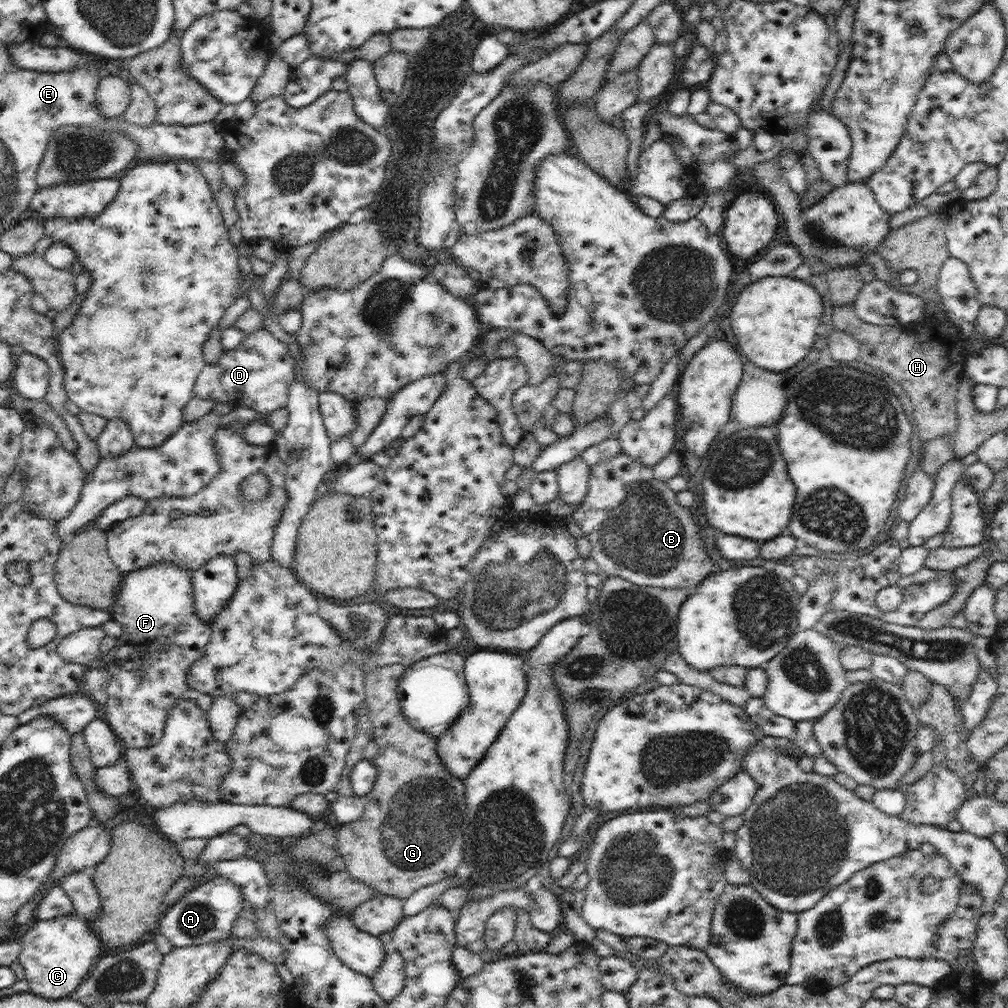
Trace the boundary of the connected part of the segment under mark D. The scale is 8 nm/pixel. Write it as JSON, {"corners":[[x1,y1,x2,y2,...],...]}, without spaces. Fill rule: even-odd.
{"corners":[[268,329,245,335,240,346,222,353,217,363,206,363,194,384,194,395,201,400,228,403,233,408,247,406,267,421,278,408,287,407,290,385,295,376,295,359,279,338]]}

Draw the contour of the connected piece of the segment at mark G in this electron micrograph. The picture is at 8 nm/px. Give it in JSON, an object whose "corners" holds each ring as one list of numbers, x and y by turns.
{"corners":[[400,663,393,665,386,665,379,669,374,669,373,671,368,671,365,674,365,702,370,709,370,719,372,719,372,725,374,725,374,734,372,734,373,740,376,742,378,748,378,754,376,754,376,759,373,760,374,765,376,765,376,782,372,786,372,790,364,797,366,799,366,804,364,804,364,814,358,817,352,822,339,824,337,826,337,842,336,849,339,855,344,859,347,871,350,876,356,881,364,882,368,889,375,891,376,894,392,896,400,898,400,900,405,901,408,897,412,896,419,889,436,884,440,880,445,878,455,876,456,874,465,871,464,865,464,847,463,844,463,827,464,827,464,813,466,813,466,788,464,784,464,779,456,778,452,776,444,762,440,761,437,754,437,740,436,737,424,733,423,730,416,729,408,723,404,711,402,711,402,705,399,699,399,683,406,673,406,667]]}

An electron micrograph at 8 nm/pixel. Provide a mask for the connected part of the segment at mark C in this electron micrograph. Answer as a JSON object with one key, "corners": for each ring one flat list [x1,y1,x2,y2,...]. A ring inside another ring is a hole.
{"corners":[[76,912,57,916,48,920,33,921,29,924,27,932,20,939,20,956,17,961,24,967,25,979,28,980,29,991,38,994,46,1000,60,1000,72,994,96,966,100,956,100,938,90,928,88,920]]}

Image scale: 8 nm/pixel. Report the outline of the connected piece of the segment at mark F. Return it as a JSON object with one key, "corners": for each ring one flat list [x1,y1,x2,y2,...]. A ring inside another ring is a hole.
{"corners":[[158,561,147,567,124,574,120,596,110,608,113,619,120,622,125,634,117,638,116,647,99,664,98,669,108,671,111,678,104,683,108,698,103,707,103,718,119,737,125,749,148,748,161,742,168,711,180,699,192,699,205,713,211,707,214,698,202,693,187,684,187,675,192,664,204,657,207,645,212,637,211,624,197,614,194,604,194,589,191,575,186,569,172,562]]}

